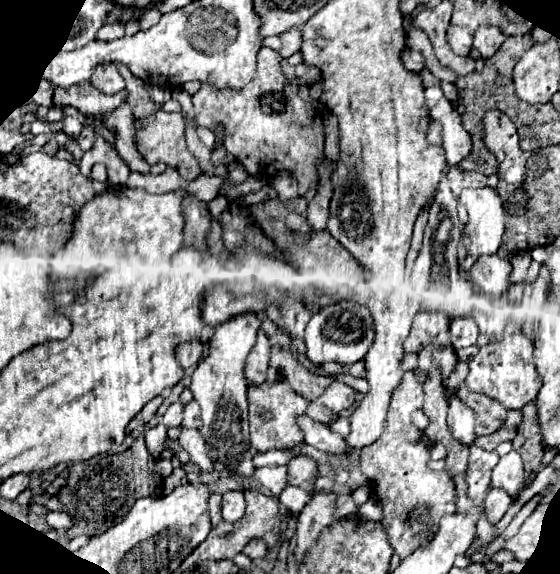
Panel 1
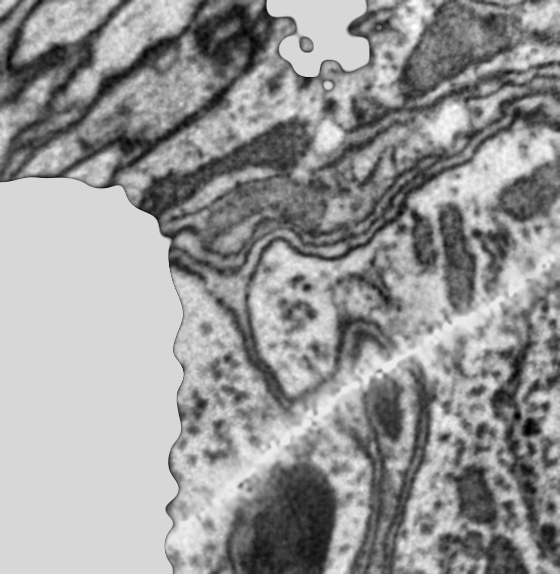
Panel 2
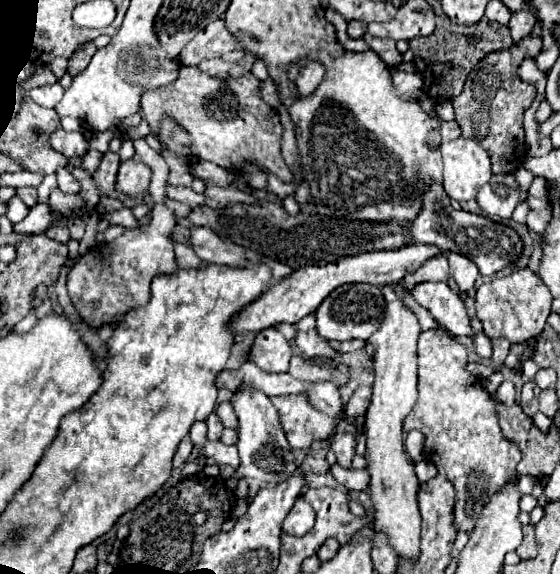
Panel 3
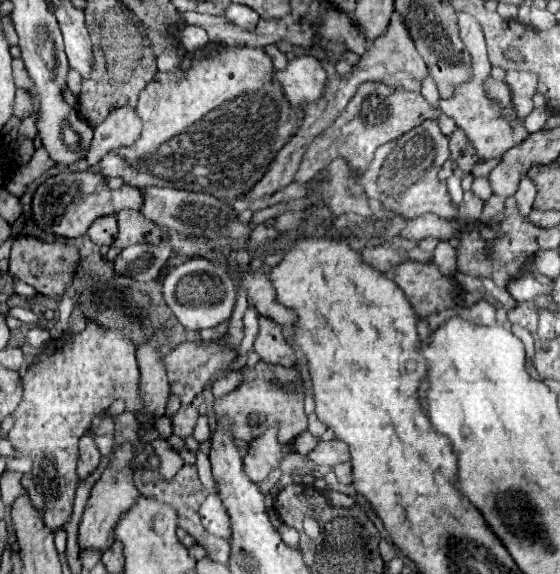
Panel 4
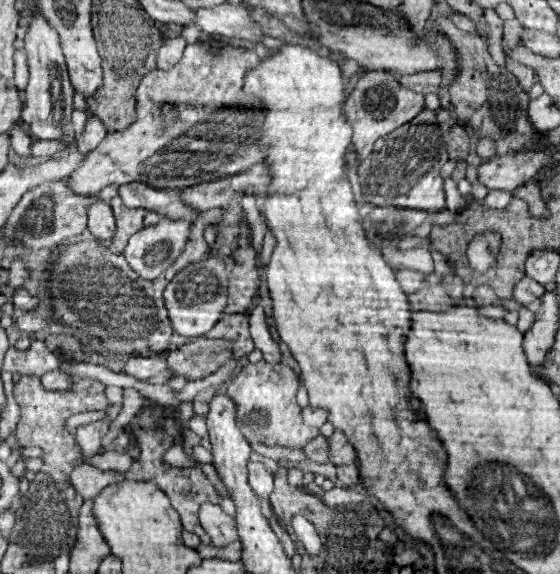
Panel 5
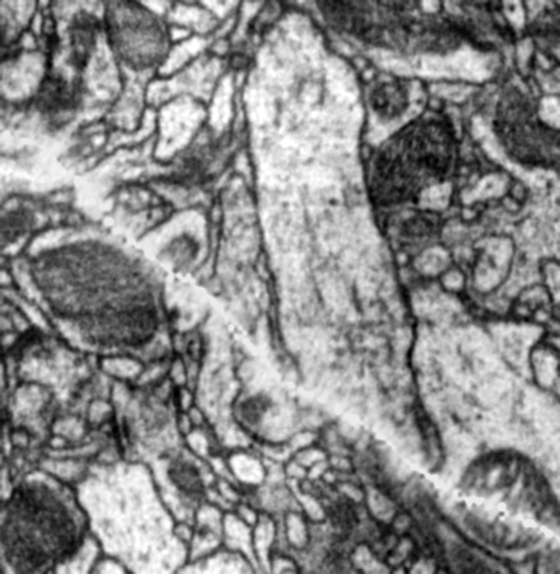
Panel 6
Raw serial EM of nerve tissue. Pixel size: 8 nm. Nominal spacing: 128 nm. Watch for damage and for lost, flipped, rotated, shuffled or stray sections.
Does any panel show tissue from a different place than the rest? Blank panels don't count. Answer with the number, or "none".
2

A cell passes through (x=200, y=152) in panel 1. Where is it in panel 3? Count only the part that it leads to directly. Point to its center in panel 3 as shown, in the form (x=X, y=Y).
(x=173, y=192)

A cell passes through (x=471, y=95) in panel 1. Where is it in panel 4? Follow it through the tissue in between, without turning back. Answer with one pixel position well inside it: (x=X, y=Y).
(x=149, y=0)

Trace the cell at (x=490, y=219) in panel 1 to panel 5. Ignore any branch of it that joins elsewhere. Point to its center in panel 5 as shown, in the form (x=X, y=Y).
(x=2, y=194)

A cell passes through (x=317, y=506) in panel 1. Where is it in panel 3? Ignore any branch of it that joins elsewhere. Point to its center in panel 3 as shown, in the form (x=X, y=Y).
(x=385, y=558)

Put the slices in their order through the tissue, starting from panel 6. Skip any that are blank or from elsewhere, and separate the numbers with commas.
6, 5, 4, 3, 1

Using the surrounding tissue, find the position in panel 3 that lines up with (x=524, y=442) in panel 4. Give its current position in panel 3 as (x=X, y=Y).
(x=9, y=391)

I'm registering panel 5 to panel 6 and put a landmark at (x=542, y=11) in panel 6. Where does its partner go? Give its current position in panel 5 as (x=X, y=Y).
(x=533, y=5)

